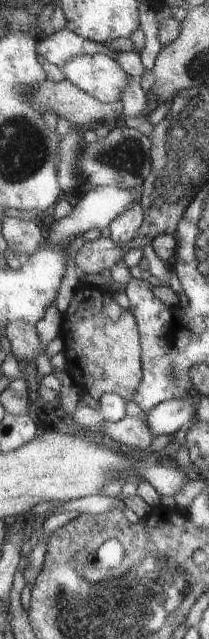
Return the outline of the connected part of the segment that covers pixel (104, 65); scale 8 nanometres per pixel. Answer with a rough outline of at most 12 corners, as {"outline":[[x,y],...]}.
{"outline":[[74,55],[64,78],[102,102],[123,100],[129,74],[110,55]]}

